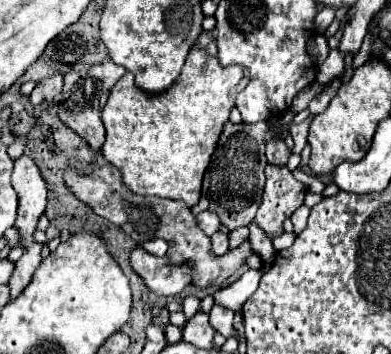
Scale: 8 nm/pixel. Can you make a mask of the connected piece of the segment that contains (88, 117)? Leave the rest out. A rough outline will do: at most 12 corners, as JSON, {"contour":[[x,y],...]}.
{"contour":[[93,65],[57,101],[57,117],[93,151],[105,141],[99,97],[125,69]]}

